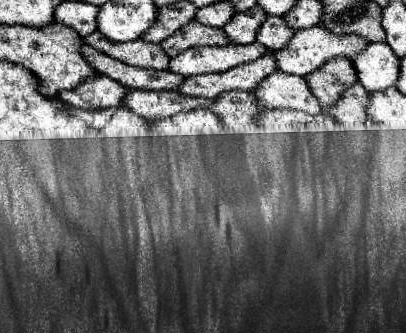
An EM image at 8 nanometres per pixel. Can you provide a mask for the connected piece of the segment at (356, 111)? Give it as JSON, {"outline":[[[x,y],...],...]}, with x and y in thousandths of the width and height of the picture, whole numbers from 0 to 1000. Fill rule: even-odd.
{"outline":[[[867,252],[842,276],[828,312],[798,330],[798,342],[818,348],[842,378],[892,372],[901,360],[901,336],[897,336],[901,306],[906,306],[906,276],[887,252]]]}

